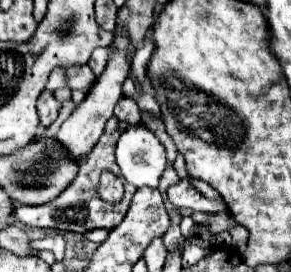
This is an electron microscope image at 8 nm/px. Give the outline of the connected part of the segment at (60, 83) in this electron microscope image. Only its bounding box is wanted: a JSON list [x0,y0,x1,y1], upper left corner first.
[48,69,66,89]

